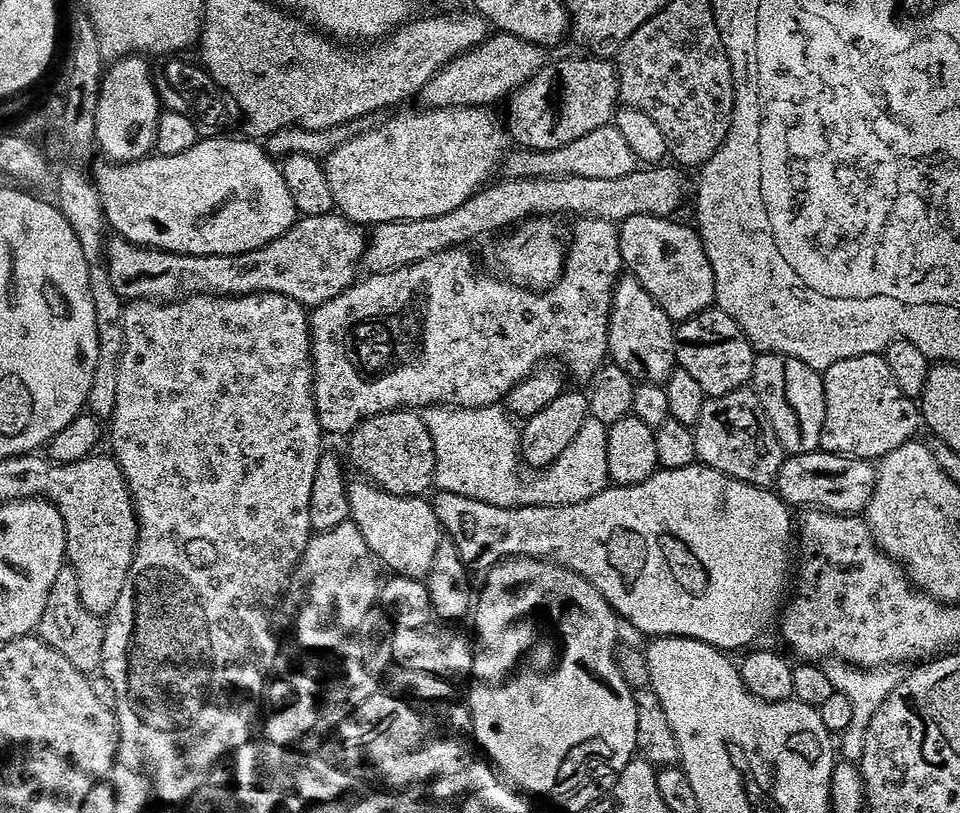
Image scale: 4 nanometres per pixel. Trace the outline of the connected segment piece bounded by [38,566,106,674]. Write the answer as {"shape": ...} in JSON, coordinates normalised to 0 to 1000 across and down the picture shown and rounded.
{"shape":[[[68,696],[60,711],[56,711],[56,721],[52,721],[48,750],[42,761],[41,786],[60,800],[60,804],[70,809],[82,827],[100,829],[108,815],[109,771],[105,759],[94,755],[94,750],[85,745],[85,736],[81,731],[81,708],[75,697]]]}

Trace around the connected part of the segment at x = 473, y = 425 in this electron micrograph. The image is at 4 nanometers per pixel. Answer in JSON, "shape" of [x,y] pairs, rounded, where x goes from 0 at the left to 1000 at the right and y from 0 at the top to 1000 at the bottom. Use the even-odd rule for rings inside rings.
{"shape":[[[451,499],[449,502],[441,503],[440,510],[444,524],[448,529],[448,539],[452,539],[452,554],[454,555],[454,589],[452,592],[453,599],[458,605],[468,605],[469,608],[481,608],[485,613],[494,613],[498,617],[506,617],[510,622],[523,622],[524,625],[552,625],[555,620],[560,622],[585,622],[586,620],[601,620],[602,617],[610,617],[615,613],[619,613],[624,606],[630,604],[636,594],[636,585],[634,583],[634,566],[633,566],[633,528],[624,517],[614,510],[611,519],[606,524],[606,529],[602,534],[602,539],[598,539],[598,544],[590,554],[590,558],[585,558],[579,565],[572,576],[559,579],[558,585],[553,590],[550,585],[545,585],[542,582],[544,577],[544,562],[542,558],[542,533],[543,528],[540,522],[536,522],[527,508],[524,507],[524,501],[514,499],[510,502],[468,502],[466,499]]]}

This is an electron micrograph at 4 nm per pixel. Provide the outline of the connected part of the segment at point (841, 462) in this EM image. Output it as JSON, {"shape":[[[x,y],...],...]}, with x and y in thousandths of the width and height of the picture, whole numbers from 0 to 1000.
{"shape":[[[845,556],[821,561],[808,589],[806,600],[814,615],[822,622],[838,620],[839,626],[868,630],[874,635],[899,631],[913,601],[914,572],[906,566],[889,561],[874,561],[868,556]]]}

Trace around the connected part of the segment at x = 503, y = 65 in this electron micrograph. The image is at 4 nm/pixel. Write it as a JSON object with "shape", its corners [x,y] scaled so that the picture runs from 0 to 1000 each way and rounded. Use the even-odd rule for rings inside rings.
{"shape":[[[526,39],[509,43],[494,62],[473,71],[442,107],[441,125],[448,133],[502,133],[528,124],[538,109],[569,77],[568,60]]]}

